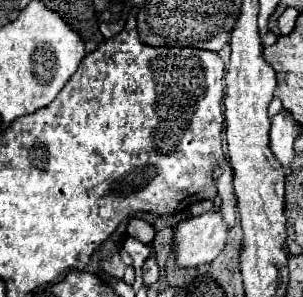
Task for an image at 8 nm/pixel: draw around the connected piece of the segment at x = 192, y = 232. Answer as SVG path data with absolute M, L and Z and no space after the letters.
M219 211L181 221L175 229L173 249L179 267L199 267L211 263L227 245L229 227Z

